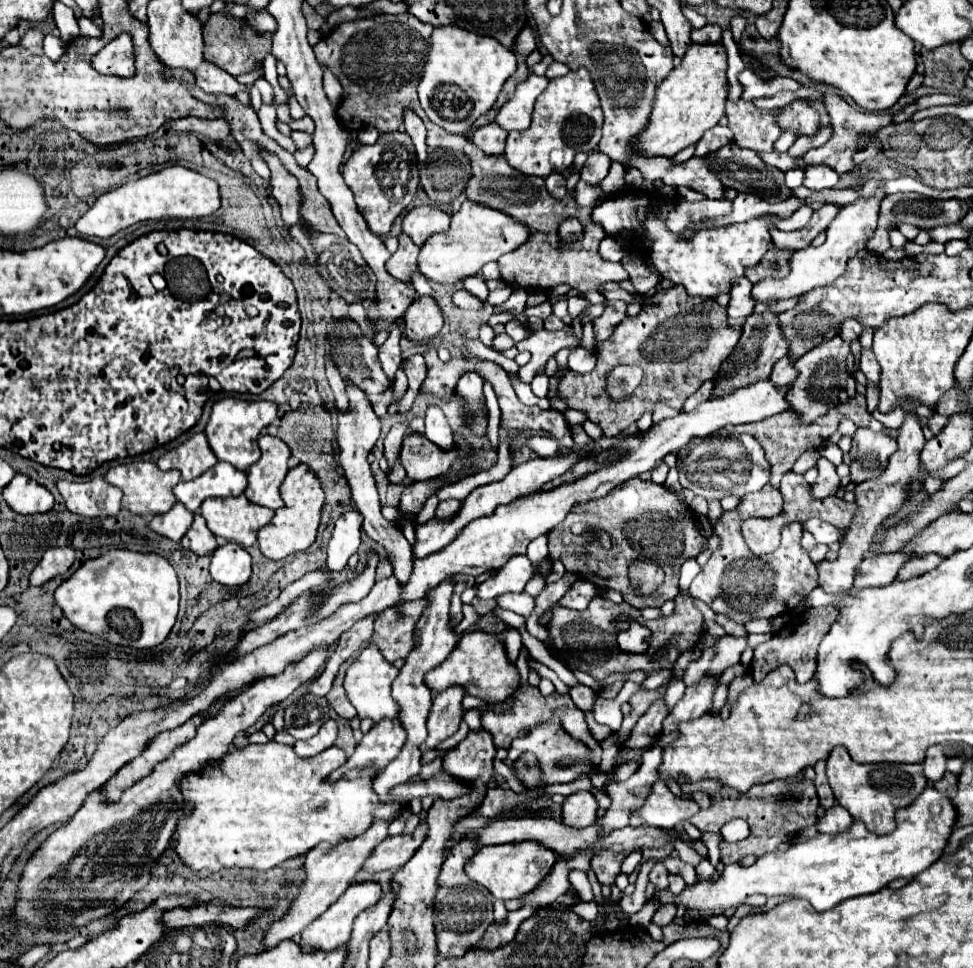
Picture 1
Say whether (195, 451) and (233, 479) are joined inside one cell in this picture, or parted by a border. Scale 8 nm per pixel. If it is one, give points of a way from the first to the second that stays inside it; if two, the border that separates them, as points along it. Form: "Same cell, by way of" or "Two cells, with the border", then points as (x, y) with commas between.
Two cells, with the border (181, 481), (195, 480), (195, 478), (213, 468), (218, 461)

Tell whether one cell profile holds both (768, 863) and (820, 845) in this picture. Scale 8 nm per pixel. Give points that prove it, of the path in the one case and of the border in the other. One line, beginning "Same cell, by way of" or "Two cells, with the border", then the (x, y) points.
Same cell, by way of (794, 860)

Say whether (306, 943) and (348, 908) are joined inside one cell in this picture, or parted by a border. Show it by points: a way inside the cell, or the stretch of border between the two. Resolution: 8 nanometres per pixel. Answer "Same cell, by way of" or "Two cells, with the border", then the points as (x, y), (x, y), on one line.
Same cell, by way of (327, 921)

